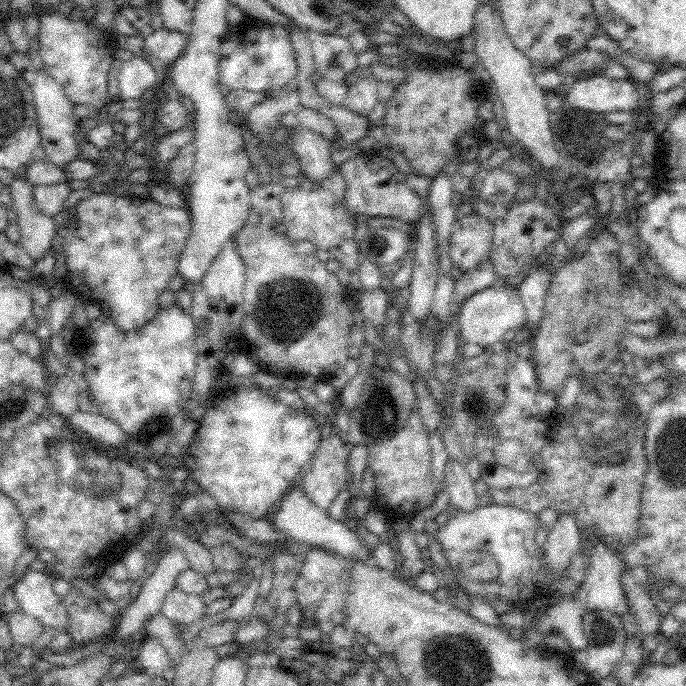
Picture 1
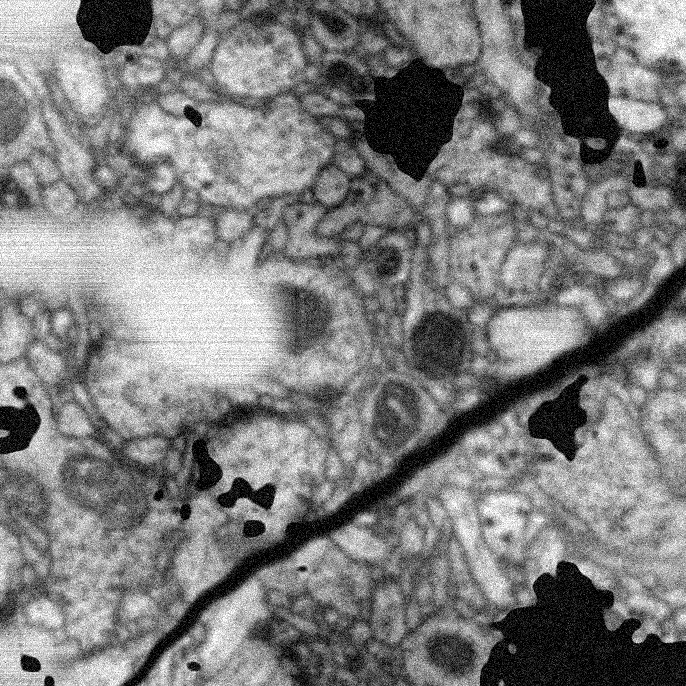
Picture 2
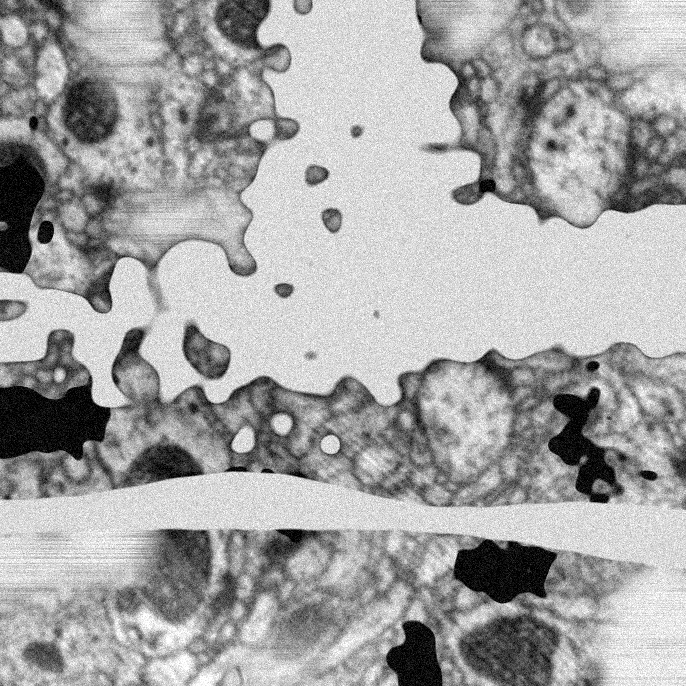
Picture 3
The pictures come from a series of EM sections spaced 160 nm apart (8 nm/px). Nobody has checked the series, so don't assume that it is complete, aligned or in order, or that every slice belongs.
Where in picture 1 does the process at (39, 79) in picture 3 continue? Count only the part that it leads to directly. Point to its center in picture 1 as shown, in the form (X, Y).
(600, 94)

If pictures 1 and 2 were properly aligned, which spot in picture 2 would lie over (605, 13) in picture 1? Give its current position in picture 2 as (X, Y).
(615, 26)

